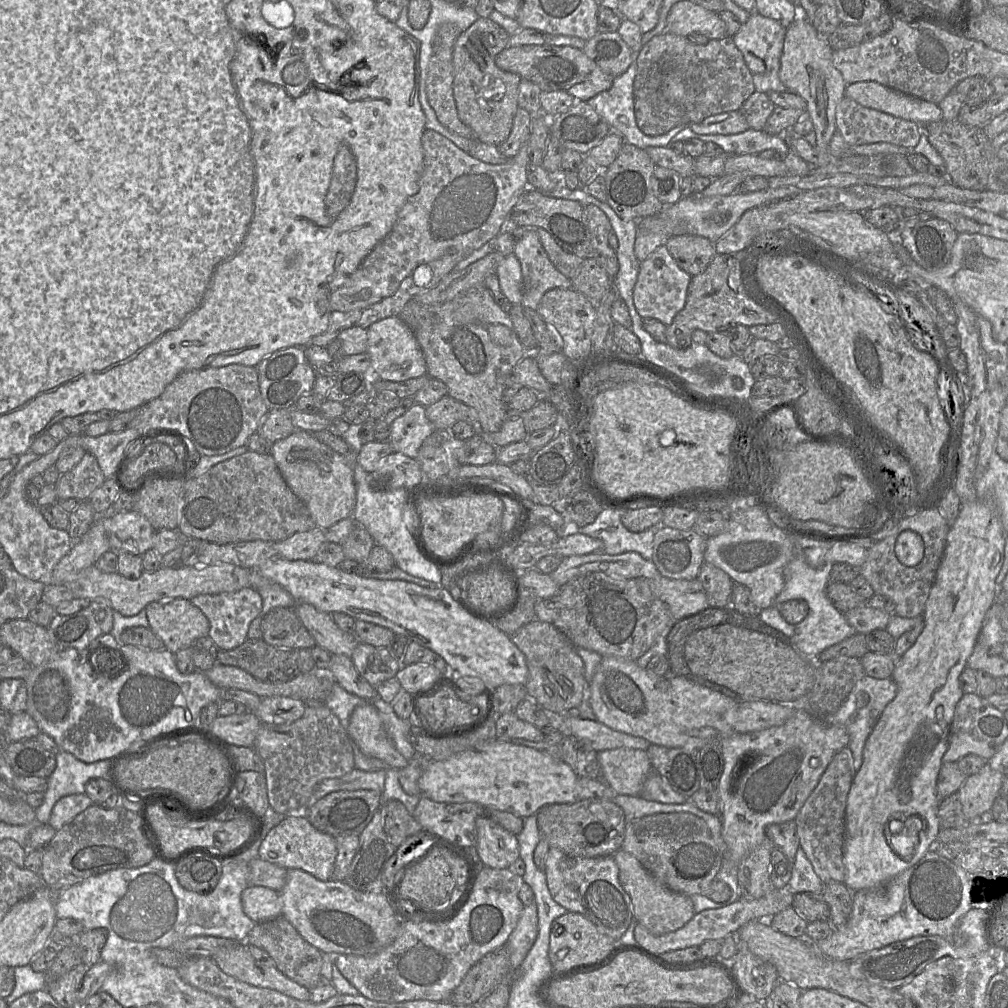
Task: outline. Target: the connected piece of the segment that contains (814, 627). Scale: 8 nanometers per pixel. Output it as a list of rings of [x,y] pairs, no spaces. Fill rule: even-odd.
[[[797,553],[783,570],[784,587],[775,598],[775,604],[762,609],[759,614],[765,624],[781,632],[785,639],[807,658],[815,657],[824,649],[857,633],[855,628],[847,622],[844,613],[834,607],[826,595],[826,587],[830,583],[829,565],[831,564],[813,568],[806,563],[803,553]],[[795,598],[803,599],[808,603],[809,613],[801,622],[790,624],[783,618],[778,606],[775,605]]]

